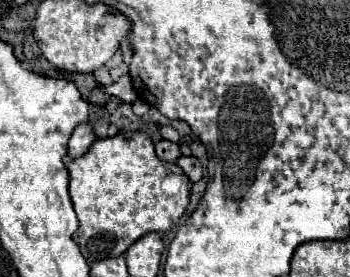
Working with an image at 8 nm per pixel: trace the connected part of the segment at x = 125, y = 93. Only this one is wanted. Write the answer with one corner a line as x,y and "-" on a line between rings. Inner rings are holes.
129,75
122,76
117,83
100,86
100,89
106,94
114,95
127,103
132,103
138,98

